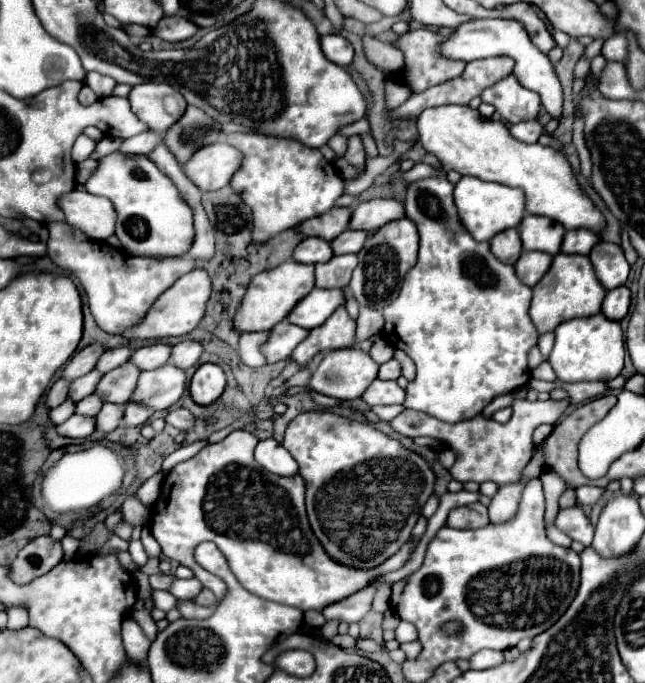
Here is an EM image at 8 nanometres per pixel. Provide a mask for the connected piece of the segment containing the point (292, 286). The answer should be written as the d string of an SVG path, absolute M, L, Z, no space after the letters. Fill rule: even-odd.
M285 261L275 269L263 271L253 277L253 281L247 287L247 293L243 297L243 303L235 315L235 327L239 331L269 331L275 327L275 323L281 323L287 319L287 315L295 309L295 305L309 295L309 291L315 287L315 275L313 265L303 265L297 261Z

